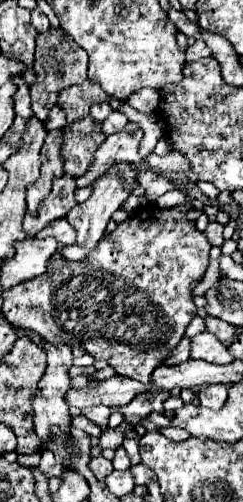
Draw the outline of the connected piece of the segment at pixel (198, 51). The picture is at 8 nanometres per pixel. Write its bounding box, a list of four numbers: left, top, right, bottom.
[186,41,212,61]

